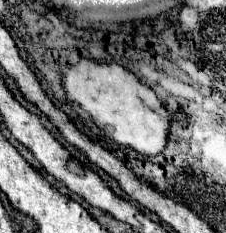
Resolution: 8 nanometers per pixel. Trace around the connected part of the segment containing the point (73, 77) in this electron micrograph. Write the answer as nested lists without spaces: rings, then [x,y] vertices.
[[[81,59],[63,75],[63,87],[69,99],[77,101],[87,113],[91,113],[95,125],[113,141],[133,147],[141,155],[159,155],[165,149],[171,129],[171,113],[155,91],[143,85],[123,65]]]

